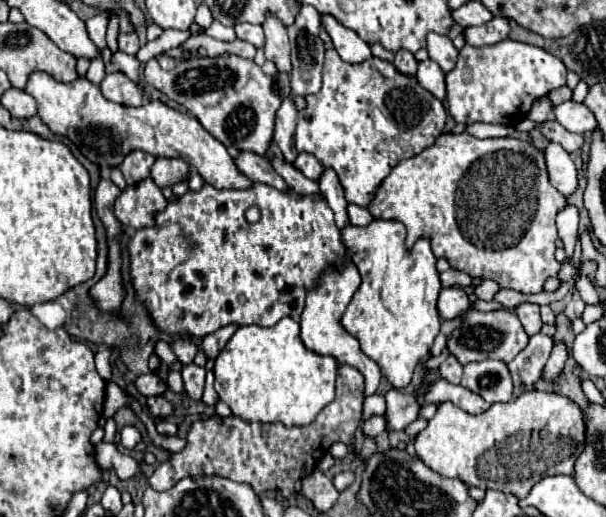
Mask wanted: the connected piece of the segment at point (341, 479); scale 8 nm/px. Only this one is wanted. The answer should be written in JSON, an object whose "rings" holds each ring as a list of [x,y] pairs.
{"rings":[[[342,471],[342,473],[338,473],[332,481],[334,481],[334,487],[336,487],[338,491],[342,491],[342,489],[346,489],[346,487],[352,485],[354,473],[352,473],[352,471]]]}

